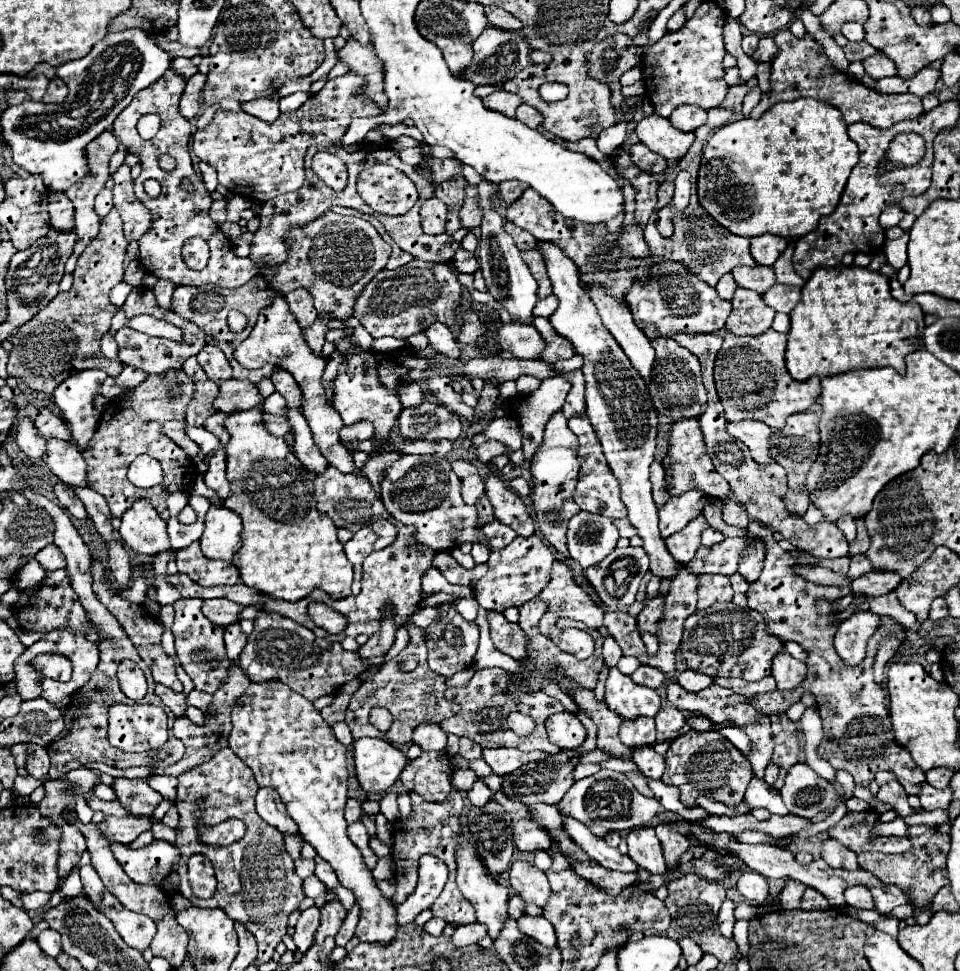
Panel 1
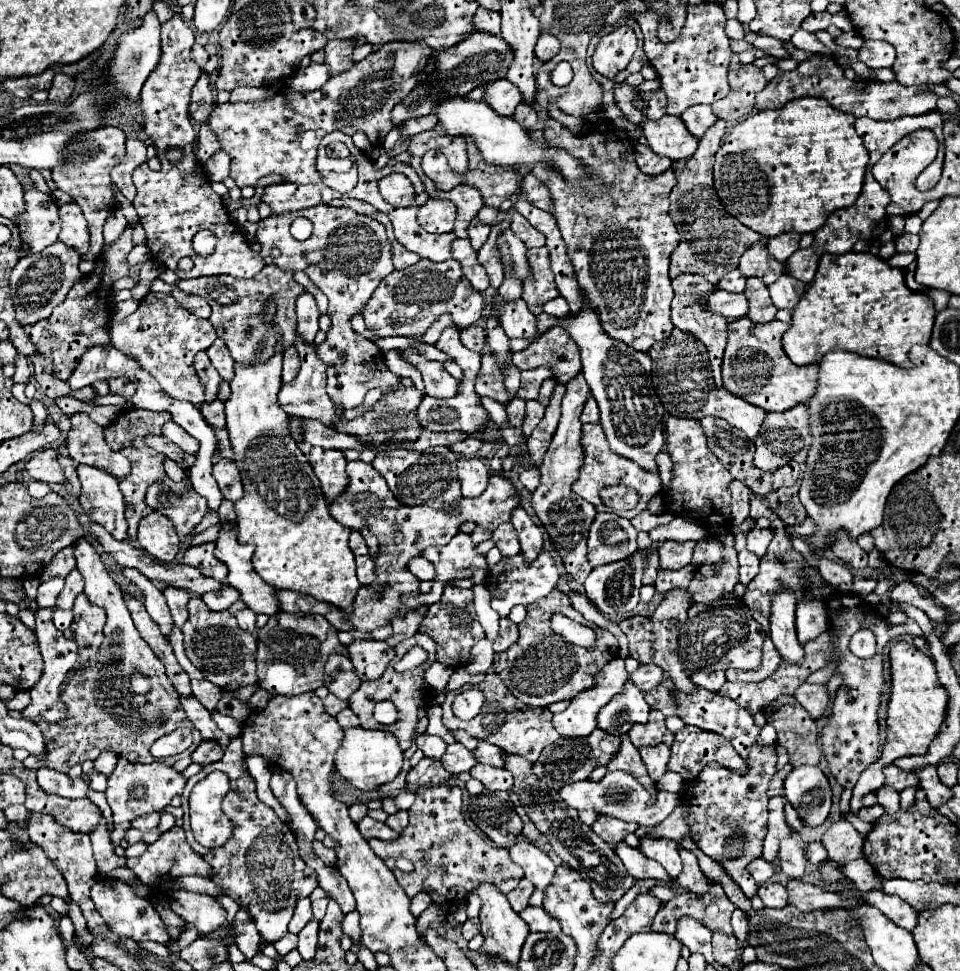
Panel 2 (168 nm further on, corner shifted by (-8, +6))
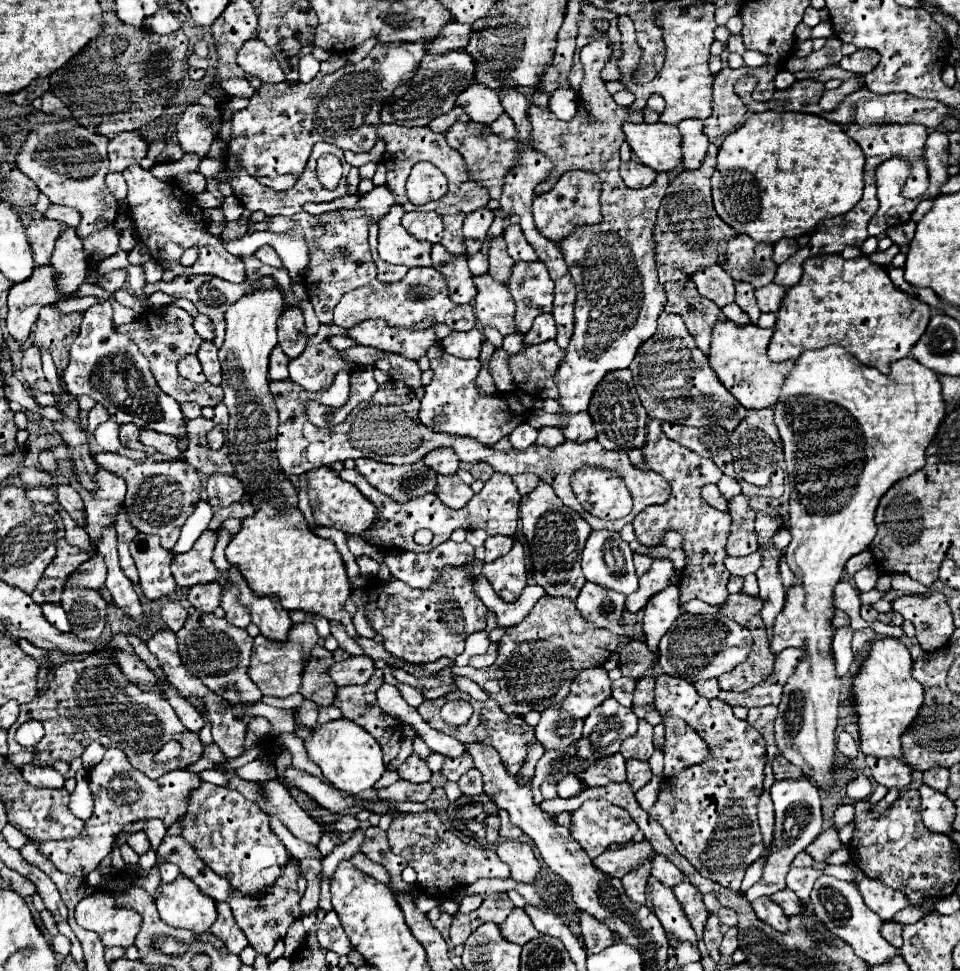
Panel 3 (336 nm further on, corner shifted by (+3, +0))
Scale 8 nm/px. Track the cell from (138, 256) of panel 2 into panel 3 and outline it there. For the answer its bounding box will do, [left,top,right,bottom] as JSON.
[98,268,128,294]

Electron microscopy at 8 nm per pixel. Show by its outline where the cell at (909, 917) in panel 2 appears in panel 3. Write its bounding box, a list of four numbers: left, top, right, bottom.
[882,920,902,948]

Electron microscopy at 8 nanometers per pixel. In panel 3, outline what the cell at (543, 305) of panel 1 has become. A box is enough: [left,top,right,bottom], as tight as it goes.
[524,312,556,346]

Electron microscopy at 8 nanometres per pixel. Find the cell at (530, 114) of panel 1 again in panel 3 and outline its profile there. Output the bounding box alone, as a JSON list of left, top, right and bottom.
[490,114,518,138]

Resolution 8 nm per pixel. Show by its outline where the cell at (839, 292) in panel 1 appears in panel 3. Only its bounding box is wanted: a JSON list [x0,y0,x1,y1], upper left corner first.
[768,254,932,372]

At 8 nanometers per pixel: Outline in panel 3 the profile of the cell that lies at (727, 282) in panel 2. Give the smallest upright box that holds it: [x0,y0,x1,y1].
[692,264,734,308]

